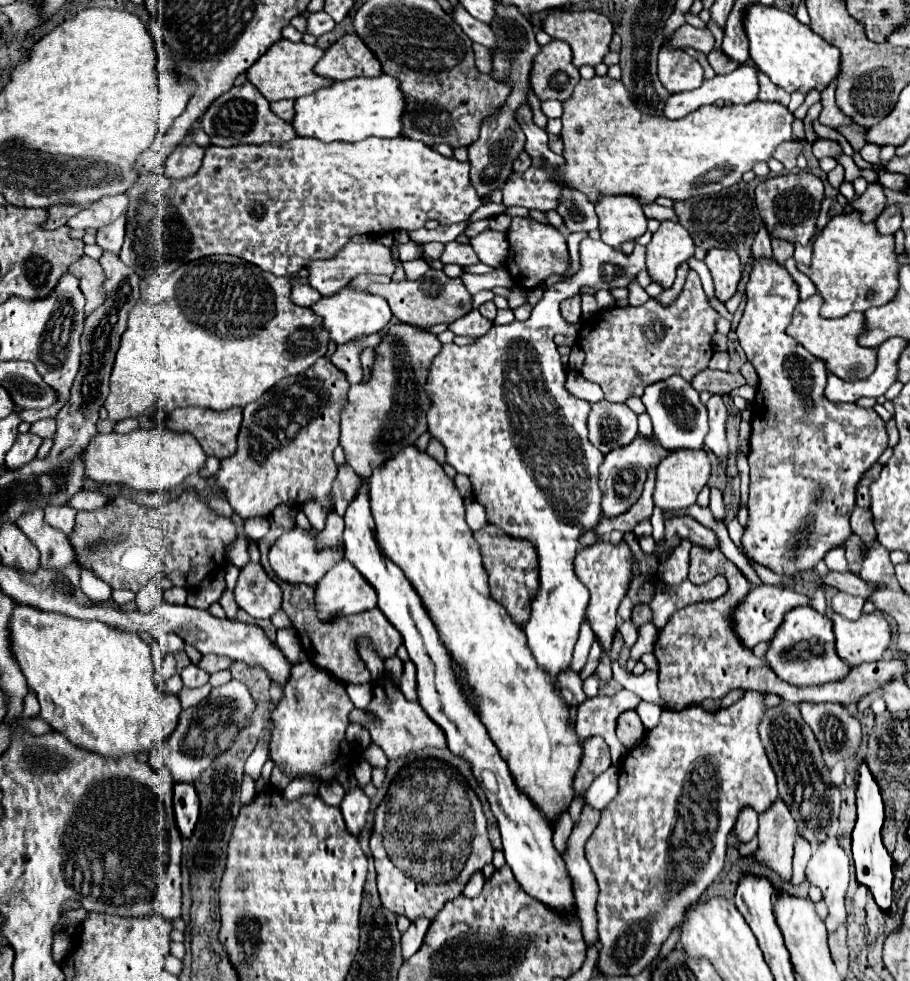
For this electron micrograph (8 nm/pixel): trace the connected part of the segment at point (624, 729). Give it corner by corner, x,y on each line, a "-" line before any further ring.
618,722
616,734
618,734
618,740
620,740
628,750
632,750
632,748
634,748
636,744
640,744
640,740
644,738
644,730
638,730
638,726
630,726
630,722

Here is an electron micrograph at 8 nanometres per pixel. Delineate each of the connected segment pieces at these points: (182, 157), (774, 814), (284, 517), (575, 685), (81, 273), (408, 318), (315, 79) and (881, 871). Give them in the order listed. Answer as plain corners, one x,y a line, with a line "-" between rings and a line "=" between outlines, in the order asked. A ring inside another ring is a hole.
190,144
190,146
178,146
166,160
166,176
172,180
184,180
188,176
194,176
202,166
204,148
=
774,800
772,808
760,814
758,830
758,850
756,860
768,864
782,878
792,878
792,848
796,838
796,822
784,804
784,800
=
282,504
280,508
276,508
276,510
272,512
272,516
268,516
268,520
270,520
270,532
258,542
258,548
260,548
260,554
262,554
260,564
264,566
266,574
272,576
272,578
274,578
274,572
272,572
272,568
270,568
270,564
268,564
268,548
270,548
270,546
266,546
266,544
272,544
280,534
284,534
288,528
292,528
292,526
296,524
296,522
294,522
296,512
298,512
298,508
288,508
286,504
=
570,668
560,674
558,688
568,688
568,690
574,694
576,704
582,704
582,702
586,700
586,694
584,694
584,690
582,690
582,680
580,680
580,676
578,676
576,672
572,672
=
82,256
70,266
70,272
80,278
80,290
86,296
86,314
90,316
96,308
104,304
104,270
98,260
=
428,270
418,280
402,280
392,284
370,284
368,292
382,296
388,304
392,314
406,324
430,328
434,324
450,324
456,318
468,314
472,310
472,294
466,290
462,278
450,278
444,274
444,270
=
282,38
276,44
272,44
266,50
266,54
262,54
246,74
248,74
248,80
266,96
266,100
270,100
270,102
288,100
288,98
296,100
300,96
312,94
320,88
328,88
336,82
332,78
324,78
324,76
314,72
314,66
318,64
318,60
322,56
324,56
324,50
318,48
318,46
310,46
310,44
304,44
304,42
294,44
286,38
=
860,764
858,768
858,790
856,790
856,804
858,804
858,820
852,832
852,856
856,864
856,878
860,884
864,884
872,894
876,904
888,912
892,904
892,856
888,854
884,842
882,842
882,824
884,824
884,804
878,790
876,780
872,778
866,764

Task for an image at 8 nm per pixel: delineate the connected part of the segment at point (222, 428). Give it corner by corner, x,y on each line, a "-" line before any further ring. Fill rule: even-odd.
232,406
228,410
208,410
208,408
176,408
170,412
168,416
168,428
170,430
188,430
188,432
194,432
194,438
202,444
204,452
206,454
214,454
218,456
220,460
222,458
228,458
232,456
232,452
236,450
236,432
240,428
240,422
242,422
242,408
238,406

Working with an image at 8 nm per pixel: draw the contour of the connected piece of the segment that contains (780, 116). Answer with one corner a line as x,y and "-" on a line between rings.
608,76
580,80
572,98
566,100
562,108
566,164
560,168
560,184
580,188
592,202
596,202
598,194
634,194
642,204
654,202
658,196
686,200
698,194
716,194
738,184
742,174
752,170
754,164
768,162
780,144
792,142
792,122
796,120
794,114
780,102
762,100
734,106
700,106
696,112
680,120
646,116
634,106
624,84

